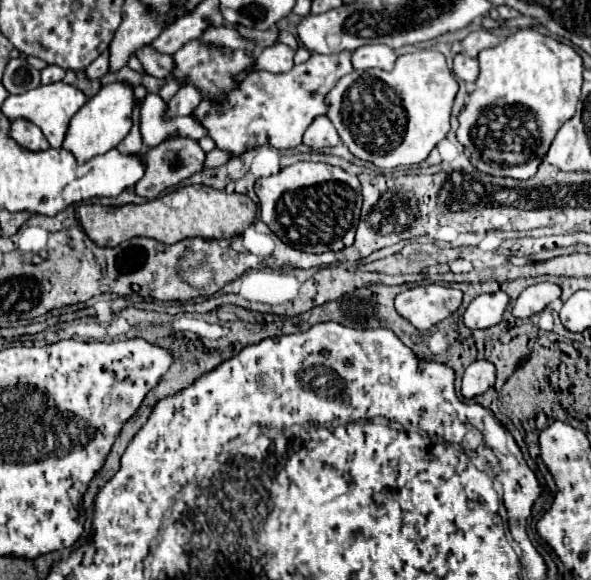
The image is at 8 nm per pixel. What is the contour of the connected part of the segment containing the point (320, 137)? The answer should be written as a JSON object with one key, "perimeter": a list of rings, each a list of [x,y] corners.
{"perimeter":[[[320,115],[316,117],[306,133],[304,133],[304,145],[312,147],[312,149],[320,149],[320,147],[332,147],[332,145],[338,145],[340,143],[340,135],[338,131],[334,129],[334,125],[330,123],[330,119],[326,115]]]}

